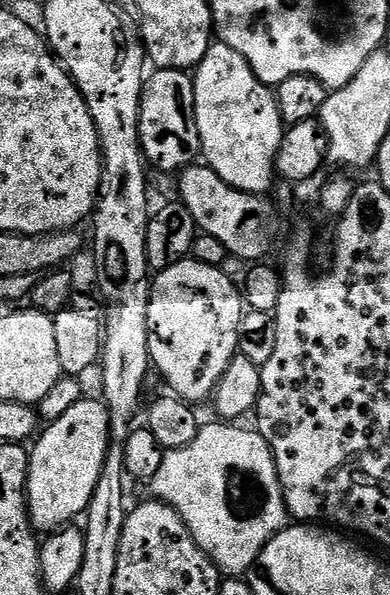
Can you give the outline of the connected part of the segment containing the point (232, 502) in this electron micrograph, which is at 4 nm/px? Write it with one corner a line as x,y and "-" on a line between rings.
228,422
215,423
201,426
194,442
165,451
162,466
150,482
151,495
179,514
194,542
214,561
225,577
240,578
251,573
266,542
270,542
270,538
274,538
286,527
290,517
274,454
266,438
262,438
251,427
236,428
240,426

